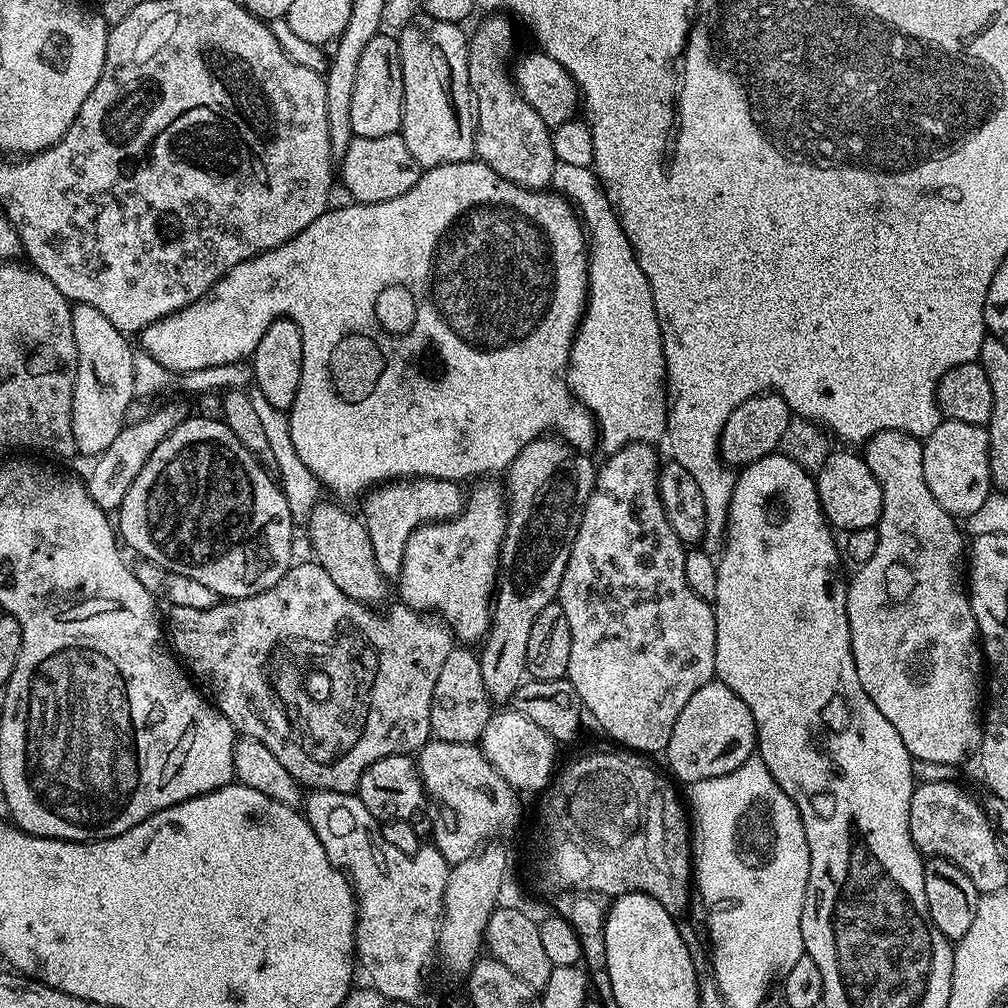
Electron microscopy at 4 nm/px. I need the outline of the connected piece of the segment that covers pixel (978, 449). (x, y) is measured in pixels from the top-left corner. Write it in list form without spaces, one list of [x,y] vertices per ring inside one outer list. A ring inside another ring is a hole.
[[[941,419],[940,425],[923,437],[922,443],[922,474],[926,474],[926,486],[930,486],[930,494],[934,494],[938,506],[953,518],[967,518],[981,509],[982,502],[994,491],[987,427]]]

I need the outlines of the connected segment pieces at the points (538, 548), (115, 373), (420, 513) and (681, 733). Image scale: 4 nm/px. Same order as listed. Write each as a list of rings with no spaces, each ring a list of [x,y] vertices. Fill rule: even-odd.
[[[545,434],[539,440],[530,442],[527,446],[517,454],[511,464],[506,469],[506,477],[508,476],[508,484],[506,483],[506,507],[508,509],[508,525],[506,526],[506,534],[504,541],[500,547],[500,571],[496,578],[496,591],[494,599],[490,605],[492,610],[492,622],[488,626],[488,634],[482,641],[482,647],[479,649],[480,669],[482,670],[482,686],[486,686],[486,694],[493,705],[504,706],[511,701],[512,695],[518,690],[518,686],[524,683],[526,679],[526,642],[530,638],[530,629],[534,627],[534,618],[538,618],[538,614],[542,610],[546,610],[546,606],[550,606],[559,597],[560,583],[562,582],[562,574],[566,570],[566,562],[570,558],[570,550],[574,546],[574,538],[578,534],[578,526],[582,522],[582,514],[586,502],[590,498],[590,494],[596,485],[596,473],[598,471],[597,461],[592,461],[587,451],[570,446],[564,440],[557,438],[552,434]]]
[[[78,304],[72,310],[72,325],[74,326],[74,342],[78,346],[78,366],[76,367],[76,385],[72,399],[72,429],[77,453],[82,457],[97,458],[102,455],[114,438],[123,430],[127,407],[136,396],[134,390],[133,345],[128,345],[129,337],[117,330],[101,312],[94,306]]]
[[[401,478],[381,483],[363,497],[362,519],[370,534],[376,565],[385,578],[399,577],[404,546],[416,528],[437,520],[452,520],[464,509],[466,492],[460,488],[463,487],[455,480]]]
[[[713,682],[699,688],[690,702],[682,706],[682,714],[678,714],[678,722],[674,722],[674,734],[670,734],[666,757],[672,767],[671,775],[691,786],[699,780],[738,770],[738,766],[753,759],[755,742],[756,723],[746,702],[725,684]]]

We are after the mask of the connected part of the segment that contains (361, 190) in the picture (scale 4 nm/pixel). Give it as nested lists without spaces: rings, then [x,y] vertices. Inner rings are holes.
[[[397,134],[382,138],[362,138],[353,136],[346,154],[338,164],[338,180],[344,183],[351,199],[357,204],[377,204],[406,194],[414,182],[418,182],[421,166],[414,162],[414,154],[406,147],[404,137]]]

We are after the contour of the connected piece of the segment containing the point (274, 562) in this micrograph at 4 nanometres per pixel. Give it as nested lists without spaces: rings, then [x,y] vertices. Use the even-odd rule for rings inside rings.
[[[189,415],[150,454],[149,460],[126,491],[125,500],[122,501],[118,509],[118,515],[120,515],[120,524],[118,520],[119,539],[125,545],[128,543],[137,552],[135,554],[137,557],[153,560],[155,564],[162,566],[167,572],[177,572],[178,574],[186,574],[186,578],[195,578],[197,582],[202,582],[202,586],[214,590],[217,598],[241,600],[247,596],[258,594],[262,590],[270,590],[270,586],[274,586],[274,582],[278,582],[278,578],[282,578],[282,574],[286,574],[294,563],[294,557],[292,557],[294,525],[290,506],[286,502],[286,494],[280,489],[277,477],[271,471],[268,473],[263,467],[267,468],[255,452],[246,450],[246,446],[242,446],[242,442],[238,442],[238,438],[234,438],[234,430],[230,430],[223,419],[211,420],[208,416]]]

